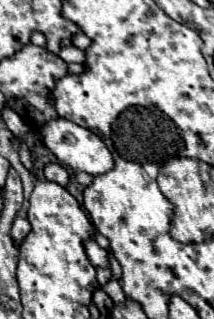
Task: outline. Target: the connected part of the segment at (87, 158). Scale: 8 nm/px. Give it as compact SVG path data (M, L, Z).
M56 117L56 119L50 119L50 123L36 127L36 131L42 135L44 145L58 157L58 161L72 167L74 171L84 171L84 173L90 173L96 177L96 175L102 175L114 167L112 155L106 149L106 145L102 143L102 139L98 135L94 135L90 129L76 125L74 121Z

